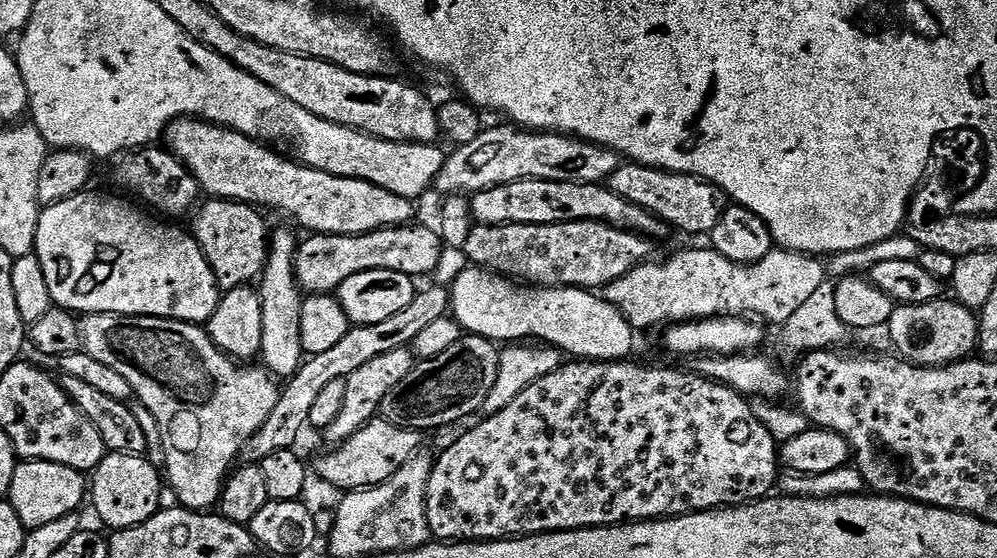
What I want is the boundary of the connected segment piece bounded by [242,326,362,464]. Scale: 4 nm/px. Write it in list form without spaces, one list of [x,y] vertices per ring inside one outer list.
[[[349,327],[346,338],[342,338],[338,346],[326,350],[326,354],[308,356],[305,359],[300,365],[298,374],[287,381],[288,389],[285,387],[281,391],[280,400],[274,406],[274,410],[270,410],[270,418],[266,418],[261,428],[244,443],[242,453],[244,464],[260,464],[270,454],[287,452],[293,447],[292,443],[309,427],[308,419],[314,402],[318,399],[318,394],[333,380],[346,378],[354,374],[354,370],[358,370],[358,366],[362,363],[360,332],[359,327]]]

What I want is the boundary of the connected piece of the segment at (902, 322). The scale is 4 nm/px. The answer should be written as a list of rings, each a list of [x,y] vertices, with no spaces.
[[[941,298],[925,304],[902,304],[893,307],[886,332],[892,335],[897,348],[895,351],[903,359],[921,366],[939,366],[967,360],[977,351],[980,321],[977,313],[959,300]]]

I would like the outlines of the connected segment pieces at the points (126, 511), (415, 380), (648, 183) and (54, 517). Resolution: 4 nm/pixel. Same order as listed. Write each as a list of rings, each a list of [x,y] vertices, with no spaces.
[[[113,452],[105,455],[104,461],[91,473],[90,504],[92,500],[105,529],[133,528],[161,511],[160,480],[162,484],[161,473],[160,476],[156,473],[155,466],[148,458]]]
[[[461,335],[450,350],[421,359],[398,386],[382,398],[379,415],[394,426],[413,430],[456,424],[487,405],[490,390],[494,390],[498,378],[499,365],[500,352],[493,341],[484,336]]]
[[[635,162],[621,163],[620,169],[612,176],[610,187],[623,200],[639,204],[641,208],[684,232],[711,234],[714,226],[718,226],[718,218],[722,218],[730,206],[730,197],[717,184],[710,184],[699,176],[665,172],[662,168],[651,168]]]
[[[24,460],[16,465],[12,484],[8,487],[7,499],[14,506],[25,529],[46,526],[46,522],[58,522],[58,518],[76,512],[83,500],[85,503],[86,476],[70,466],[45,460]]]

